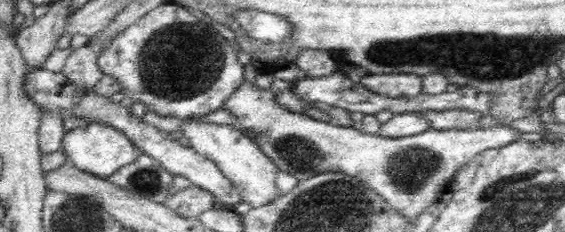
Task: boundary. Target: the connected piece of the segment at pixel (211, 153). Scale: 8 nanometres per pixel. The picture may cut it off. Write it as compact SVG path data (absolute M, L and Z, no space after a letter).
M189 123L182 131L191 145L217 165L219 171L229 180L229 185L235 189L239 200L247 203L249 208L263 208L281 198L283 192L277 186L279 168L238 126Z

